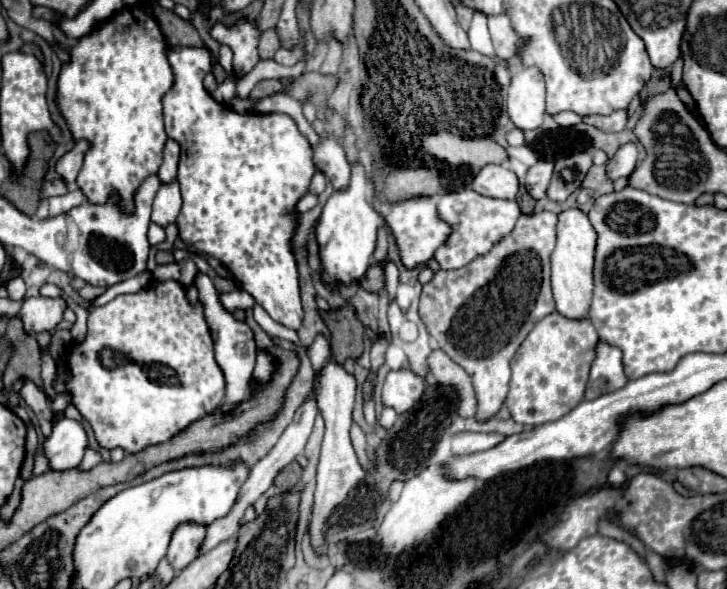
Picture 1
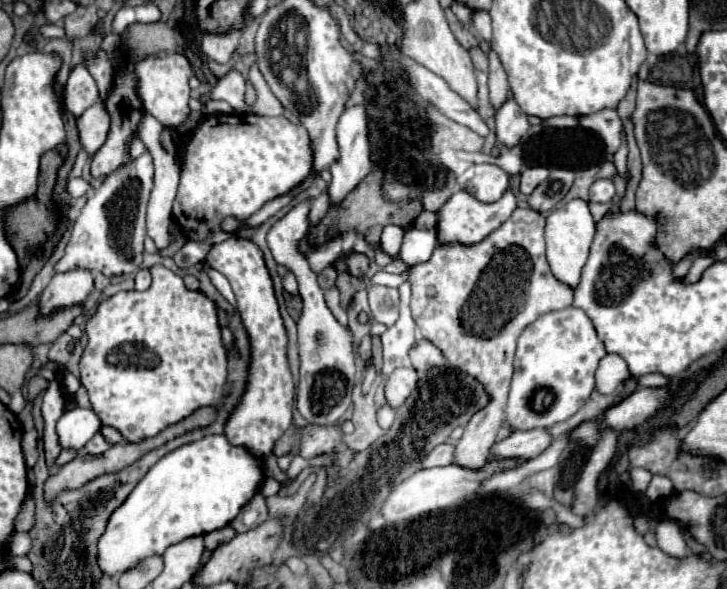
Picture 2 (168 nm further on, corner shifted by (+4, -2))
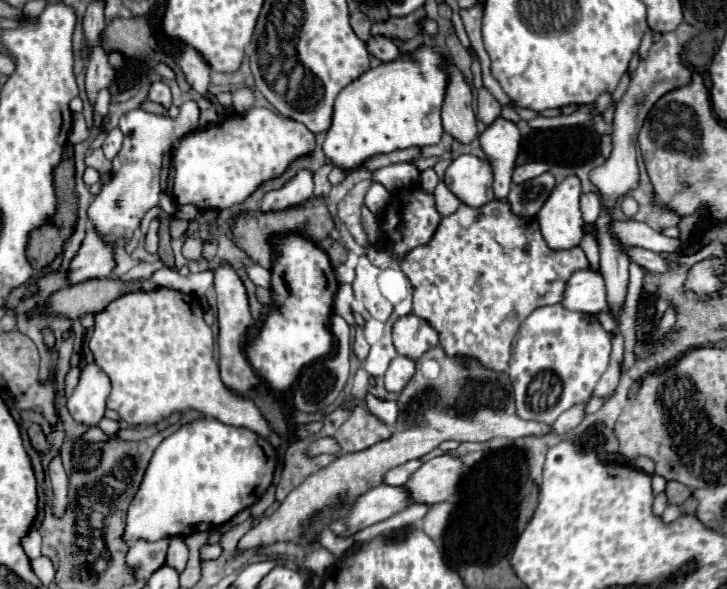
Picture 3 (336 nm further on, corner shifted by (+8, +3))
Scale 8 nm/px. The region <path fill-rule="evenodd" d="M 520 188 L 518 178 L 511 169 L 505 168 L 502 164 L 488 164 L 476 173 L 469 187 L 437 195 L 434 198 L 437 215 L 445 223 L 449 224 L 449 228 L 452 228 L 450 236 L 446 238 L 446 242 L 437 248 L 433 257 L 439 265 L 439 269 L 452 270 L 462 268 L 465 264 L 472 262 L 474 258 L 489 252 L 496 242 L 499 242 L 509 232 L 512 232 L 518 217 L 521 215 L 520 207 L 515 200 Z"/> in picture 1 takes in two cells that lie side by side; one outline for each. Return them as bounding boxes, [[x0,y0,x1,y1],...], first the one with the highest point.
[[470,164,521,200],[434,187,521,269]]

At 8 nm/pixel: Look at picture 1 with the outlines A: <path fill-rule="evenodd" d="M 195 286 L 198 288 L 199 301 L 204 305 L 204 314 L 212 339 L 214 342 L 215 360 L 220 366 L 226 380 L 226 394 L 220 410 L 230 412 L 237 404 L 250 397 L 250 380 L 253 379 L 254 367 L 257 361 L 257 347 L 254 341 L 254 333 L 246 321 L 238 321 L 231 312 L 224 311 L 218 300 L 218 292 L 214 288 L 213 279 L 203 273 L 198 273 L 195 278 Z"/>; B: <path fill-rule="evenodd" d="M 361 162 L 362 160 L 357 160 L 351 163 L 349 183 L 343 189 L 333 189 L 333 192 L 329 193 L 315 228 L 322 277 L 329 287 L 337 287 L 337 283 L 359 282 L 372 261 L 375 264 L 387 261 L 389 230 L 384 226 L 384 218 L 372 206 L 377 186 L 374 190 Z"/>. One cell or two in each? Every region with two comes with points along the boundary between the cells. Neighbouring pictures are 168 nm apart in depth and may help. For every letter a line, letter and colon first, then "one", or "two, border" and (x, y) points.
A: one
B: two, border (383, 226), (376, 232), (375, 246), (371, 257), (373, 260)

